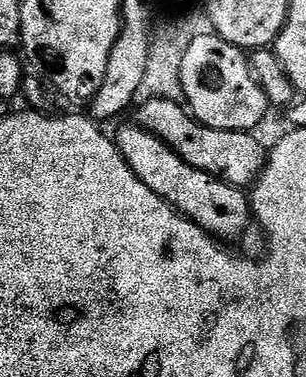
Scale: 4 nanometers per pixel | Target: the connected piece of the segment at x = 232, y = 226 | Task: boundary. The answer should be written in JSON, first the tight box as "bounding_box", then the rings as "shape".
{"bounding_box":[117,125,253,240],"shape":[[[138,125],[130,126],[120,129],[119,139],[117,135],[119,152],[123,154],[123,159],[129,165],[129,169],[133,169],[135,176],[145,185],[149,185],[149,189],[153,189],[153,193],[157,193],[157,197],[165,200],[180,215],[194,221],[202,231],[206,231],[216,240],[239,239],[246,233],[247,226],[252,226],[253,216],[251,214],[251,200],[244,188],[229,185],[218,179],[217,176],[205,173],[201,169],[193,169],[193,165],[189,165],[169,144],[162,143],[153,133],[149,133],[145,128]]]}

